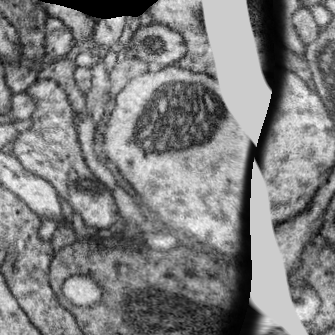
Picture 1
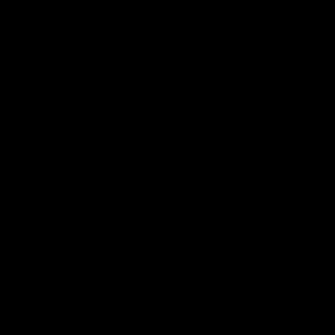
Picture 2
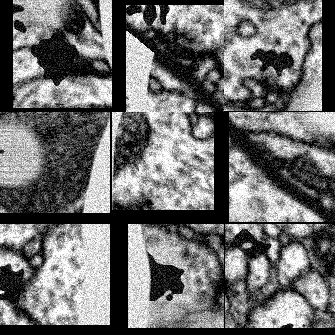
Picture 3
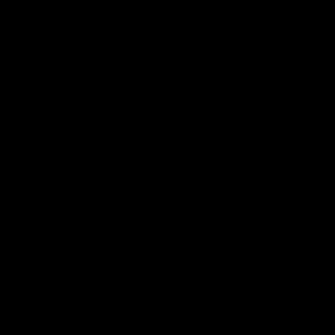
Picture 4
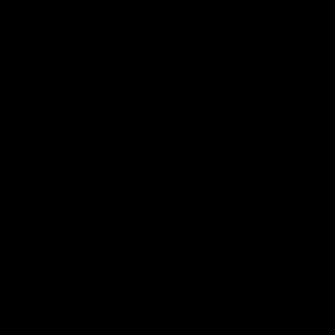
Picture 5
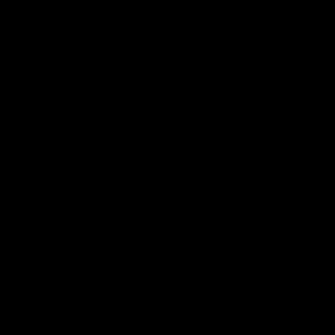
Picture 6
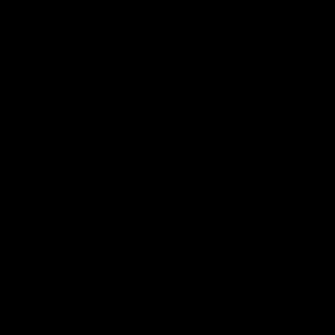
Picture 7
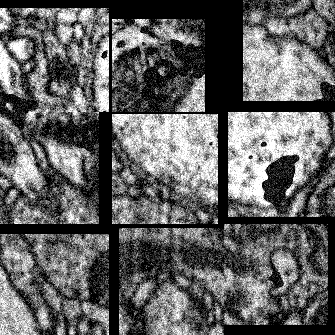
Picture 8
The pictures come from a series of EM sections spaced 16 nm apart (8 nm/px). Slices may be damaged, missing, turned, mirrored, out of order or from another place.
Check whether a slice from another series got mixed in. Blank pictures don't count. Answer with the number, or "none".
3

